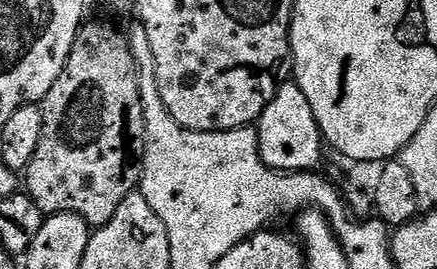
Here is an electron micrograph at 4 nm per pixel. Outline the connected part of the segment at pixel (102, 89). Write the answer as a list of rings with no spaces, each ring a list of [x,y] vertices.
[[[85,21],[80,27],[78,36],[74,40],[74,48],[66,60],[66,68],[62,68],[62,76],[54,80],[54,88],[44,97],[42,103],[42,140],[38,140],[38,148],[34,151],[34,160],[30,160],[27,170],[22,174],[22,186],[29,198],[38,204],[40,211],[45,216],[50,214],[77,214],[86,220],[89,227],[99,228],[105,226],[118,212],[118,204],[126,200],[126,196],[137,193],[140,177],[144,171],[144,109],[142,108],[142,96],[140,95],[140,73],[136,71],[134,56],[128,46],[128,39],[120,34],[108,22]]]

